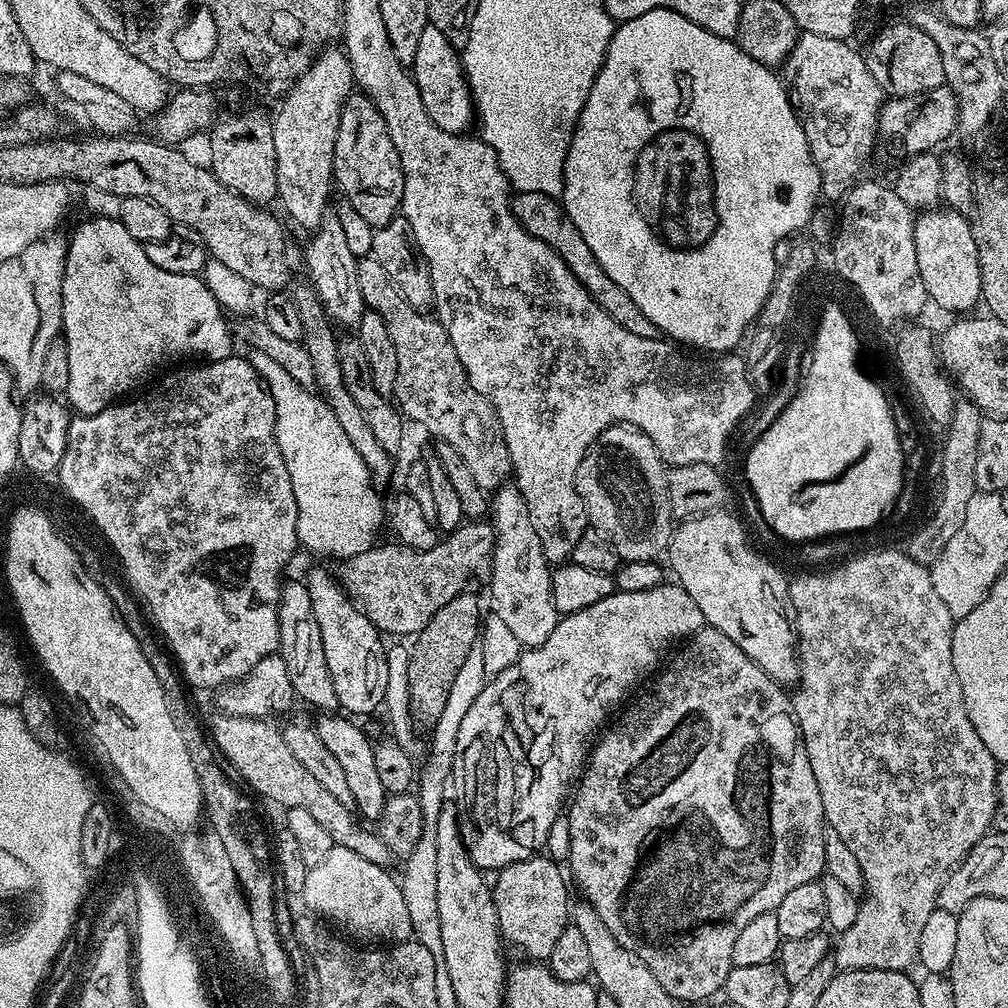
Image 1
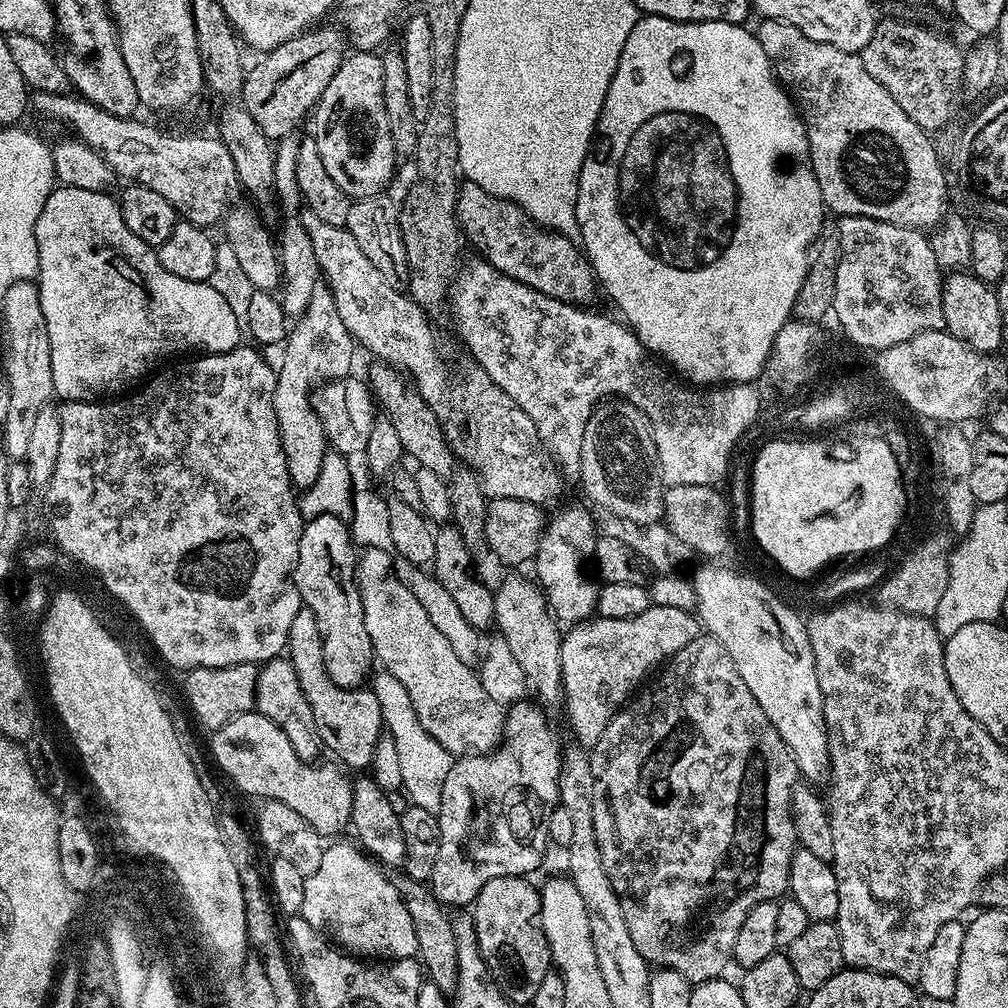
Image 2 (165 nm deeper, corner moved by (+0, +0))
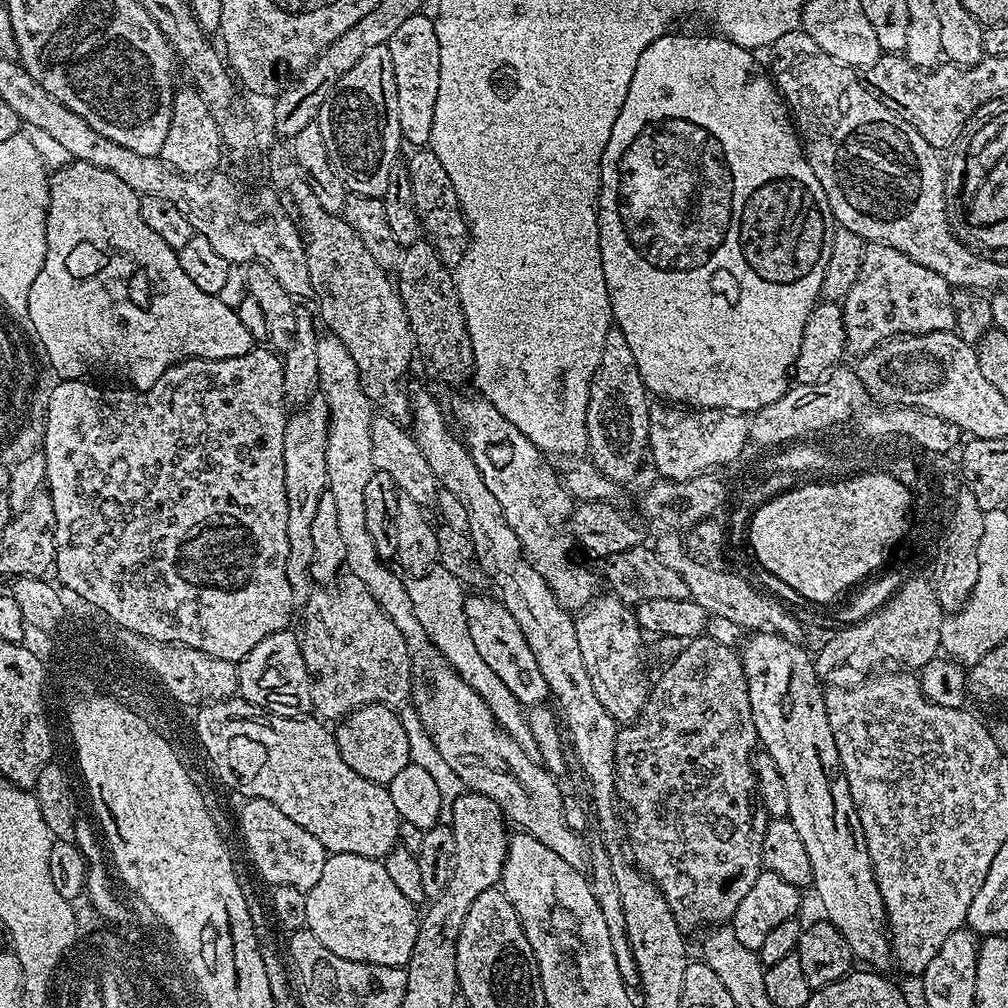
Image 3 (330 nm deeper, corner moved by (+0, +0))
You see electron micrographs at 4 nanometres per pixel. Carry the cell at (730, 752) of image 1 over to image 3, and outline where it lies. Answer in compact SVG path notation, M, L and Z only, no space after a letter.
M707 634L698 636L685 643L678 658L667 661L664 673L655 677L648 689L648 697L635 720L625 723L616 733L616 794L622 805L622 820L626 825L627 847L635 867L648 876L660 887L678 926L685 934L692 934L695 928L707 926L724 926L731 921L738 902L746 898L750 886L758 882L764 859L762 858L762 838L770 819L764 811L764 805L758 799L756 772L752 768L752 758L758 748L754 714L750 710L750 694L744 673L744 661L736 648L727 648L720 642L711 639Z

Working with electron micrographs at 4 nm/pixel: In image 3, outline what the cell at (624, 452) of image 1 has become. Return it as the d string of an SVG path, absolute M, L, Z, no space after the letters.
M614 326L606 334L606 342L602 345L600 365L590 382L590 402L586 412L586 428L588 430L587 455L590 457L592 465L599 472L617 482L634 479L636 471L644 464L644 455L647 457L650 452L648 427L651 421L650 393L644 387L642 374L638 374L638 362L630 350L630 346L626 343L622 330Z

